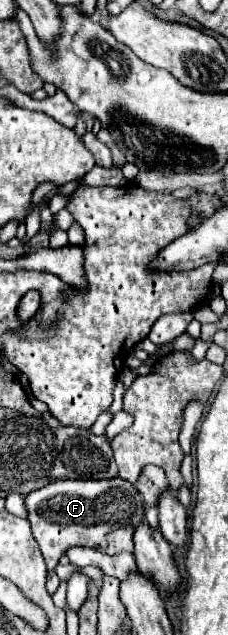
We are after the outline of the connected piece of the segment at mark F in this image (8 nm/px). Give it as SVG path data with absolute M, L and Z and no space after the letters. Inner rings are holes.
M123 478L115 480L57 480L39 490L33 490L25 496L27 520L31 524L33 536L39 542L43 552L47 570L53 570L59 558L73 546L97 548L105 554L115 555L117 552L133 552L131 550L131 530L143 520L143 496L133 488L131 482Z

